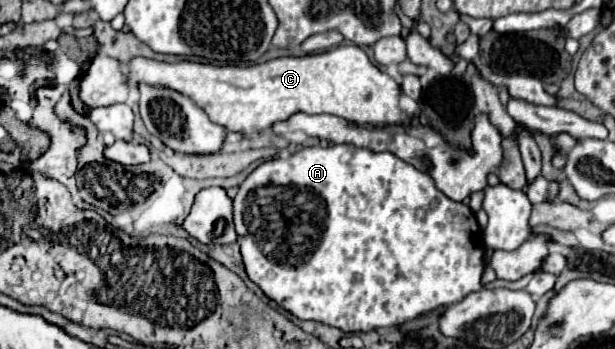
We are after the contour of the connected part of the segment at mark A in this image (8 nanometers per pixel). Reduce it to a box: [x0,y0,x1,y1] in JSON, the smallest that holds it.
[233,145,485,333]

